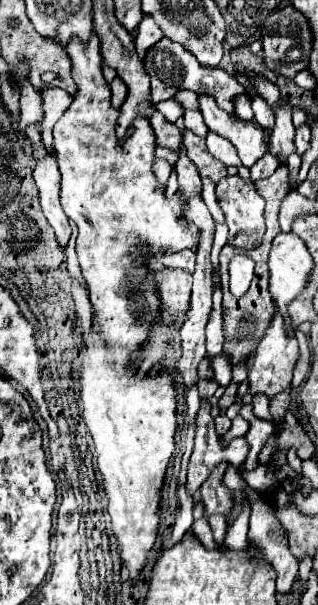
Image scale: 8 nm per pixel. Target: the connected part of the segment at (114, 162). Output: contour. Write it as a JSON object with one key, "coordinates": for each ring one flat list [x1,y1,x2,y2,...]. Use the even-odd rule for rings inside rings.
{"coordinates":[[93,35,89,39,89,43,83,47,83,43,79,43,77,39,71,39,71,43,67,45,67,53,71,57,71,63,73,63,73,79,77,83,77,95,73,97,73,103,69,105,69,109,65,111,65,115,55,123,53,127,53,147,55,147,55,155,57,155,57,165,59,165,59,171,61,171,61,205,63,205,63,211,65,215,75,221,75,225,79,227,79,235,77,235,77,255,79,255,79,265,81,265,81,271,83,271,83,277,89,285,89,295,91,295,91,305,93,305,93,327,91,327,91,335,89,335,89,345,83,353,83,371,81,371,81,401,83,401,83,419,89,427,89,433,93,437,93,447,95,447,95,459,96,467,102,476,102,483,107,504,107,535,114,536,117,540,118,548,117,553,120,557,121,563,119,569,123,569,123,579,127,579,132,584,135,584,139,571,141,567,145,565,145,557,149,553,149,549,153,547,153,541,155,541,155,535,157,535,157,523,159,523,159,515,157,515,157,505,159,505,159,489,161,489,161,483,163,483,163,475,165,475,165,467,167,467,167,461,171,459,173,455,173,435,175,435,175,383,171,377,167,375,161,375,161,377,145,377,145,379,135,379,133,377,133,369,131,369,131,355,133,351,137,349,139,343,143,343,147,339,147,329,149,329,149,321,151,321,151,315,157,311,159,307,159,297,157,297,157,289,155,289,155,283,151,281,151,277,147,275,145,269,141,269,145,265,145,257,151,255,151,253,157,253,157,251,181,251,181,249,191,249,195,251,197,249,197,237,199,237,199,231,195,225,189,223,189,229,183,229,177,219,183,217,181,215,181,205,183,205,183,197,179,193,175,193,171,199,165,199,165,189,157,183,153,171,151,171,151,163,153,163,153,149,155,149,155,137,153,137,153,131,147,123,147,119,135,119,133,125,135,125,135,133,131,135,131,139,127,139,123,143,123,149,119,147,119,141,115,137,115,121,117,121,117,115,119,111,111,107,111,91,109,91,109,85,105,83,103,75,101,75,101,67,103,67,103,61,101,61,101,51,99,51,99,39],[141,243,147,243,147,249,141,249]]}

